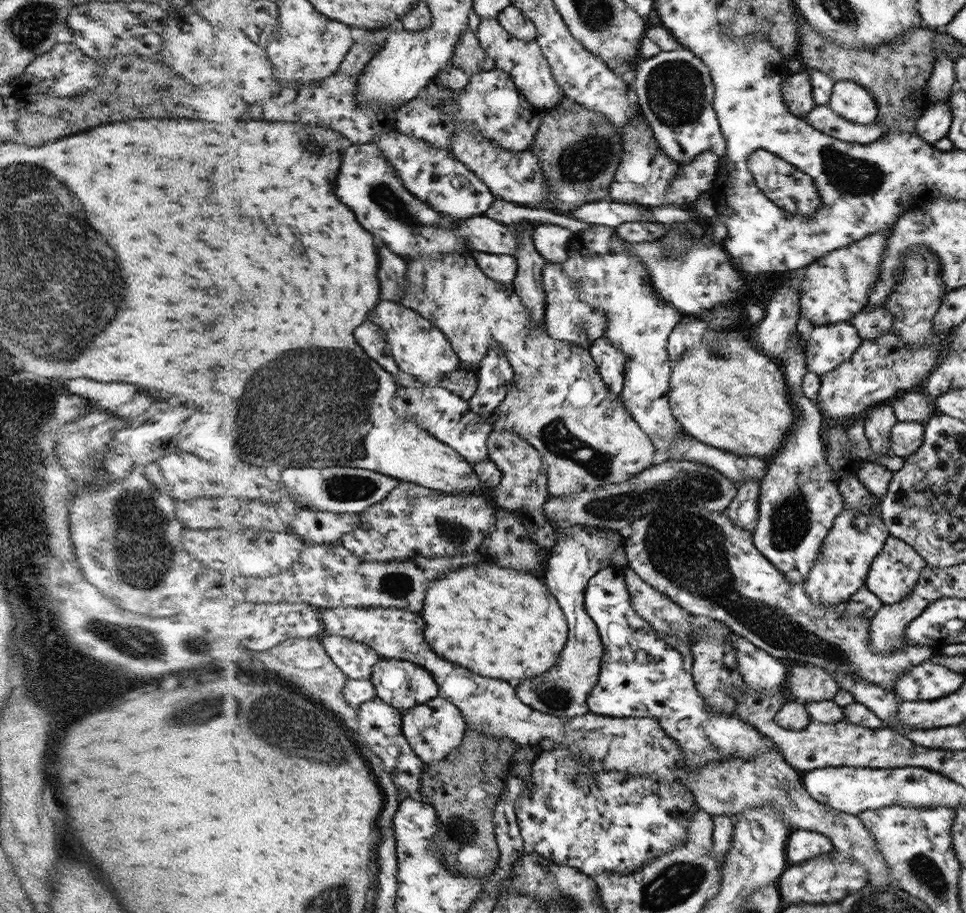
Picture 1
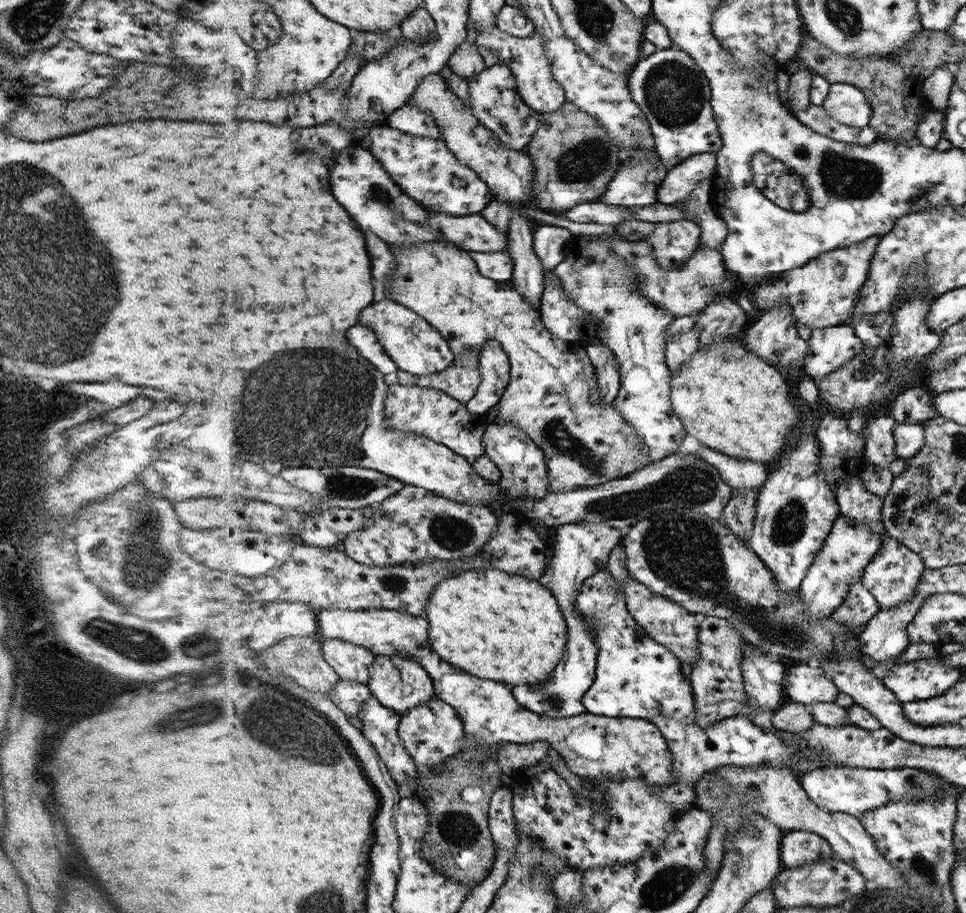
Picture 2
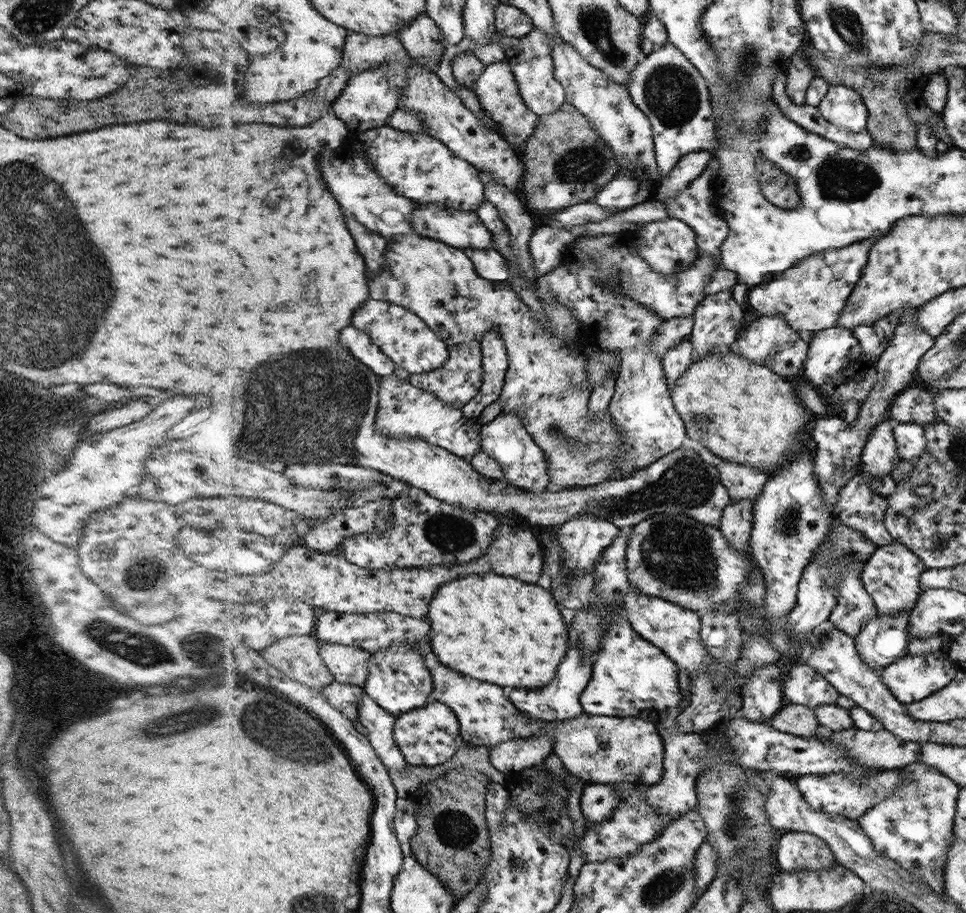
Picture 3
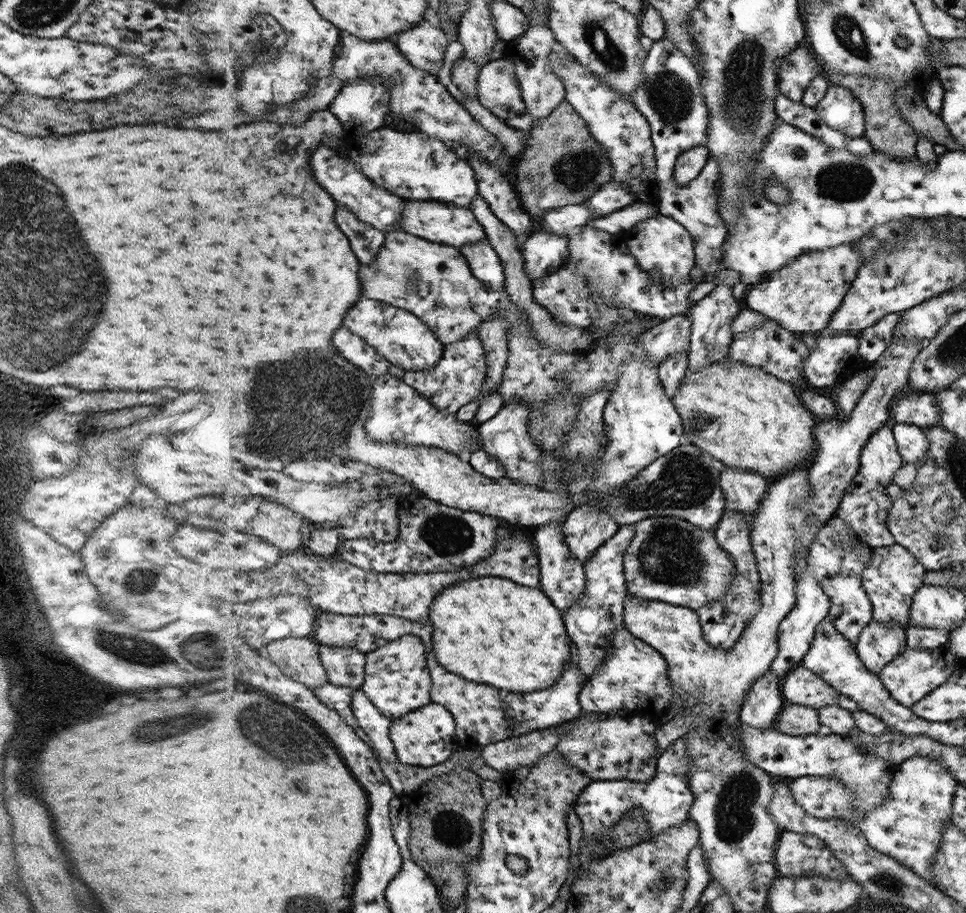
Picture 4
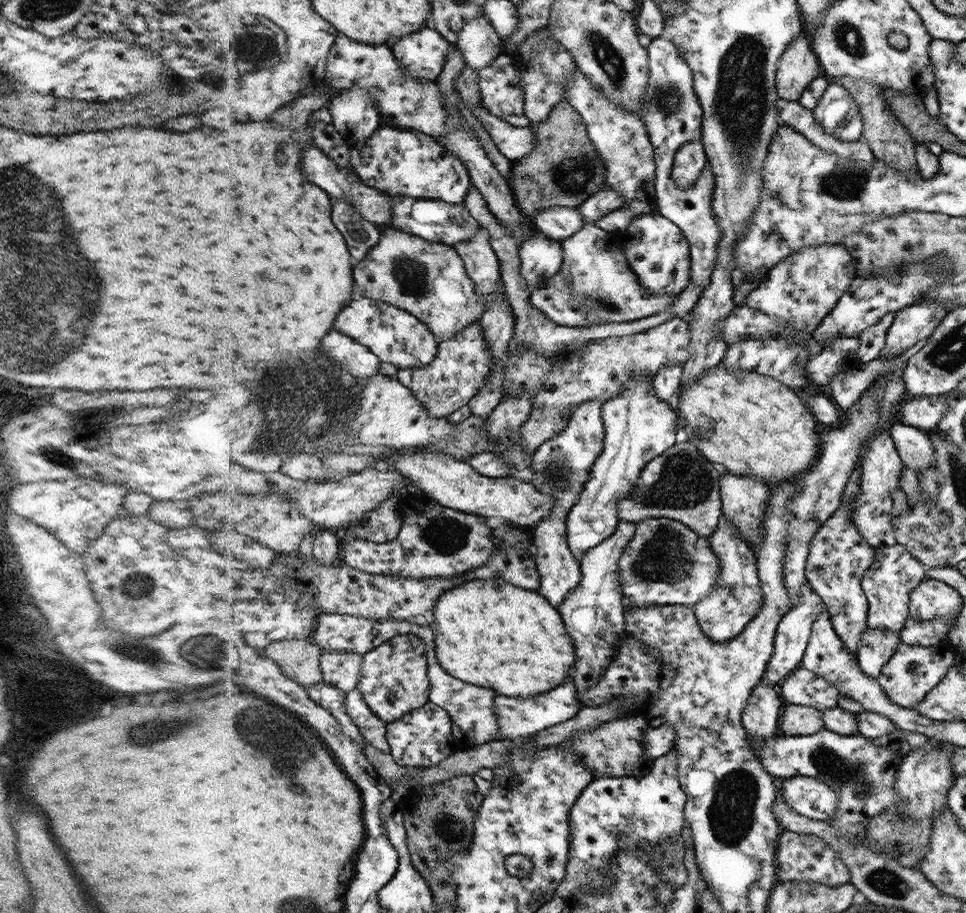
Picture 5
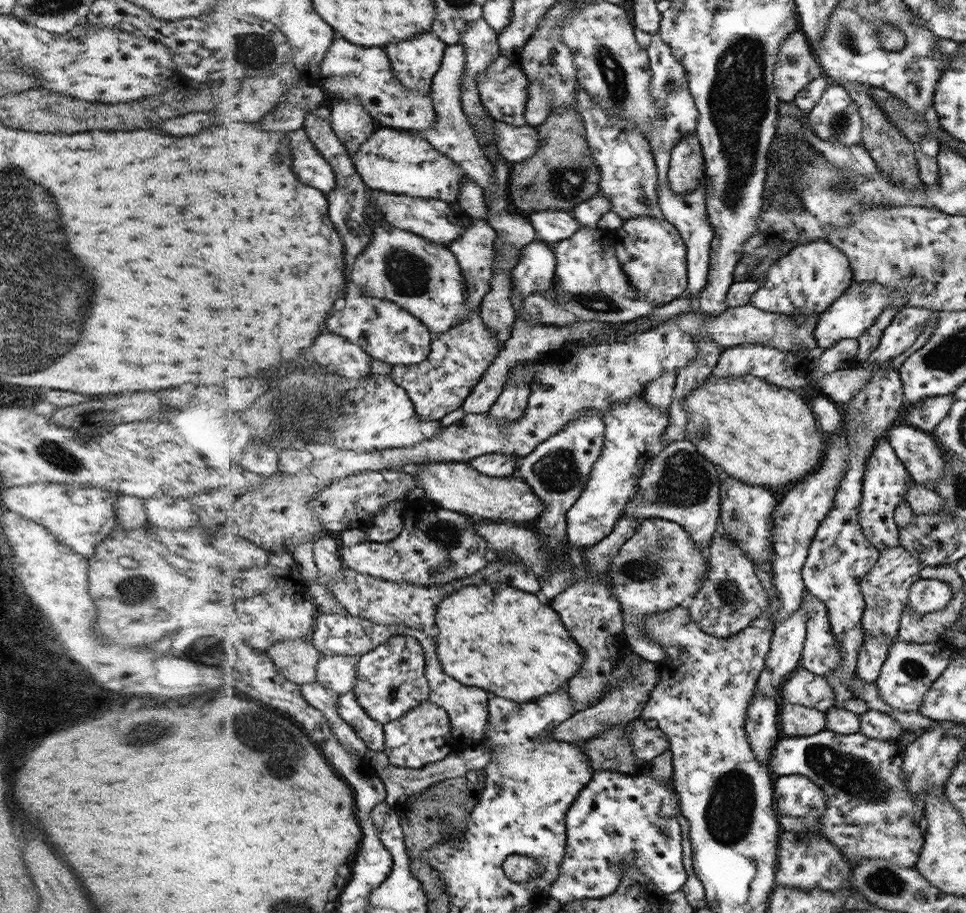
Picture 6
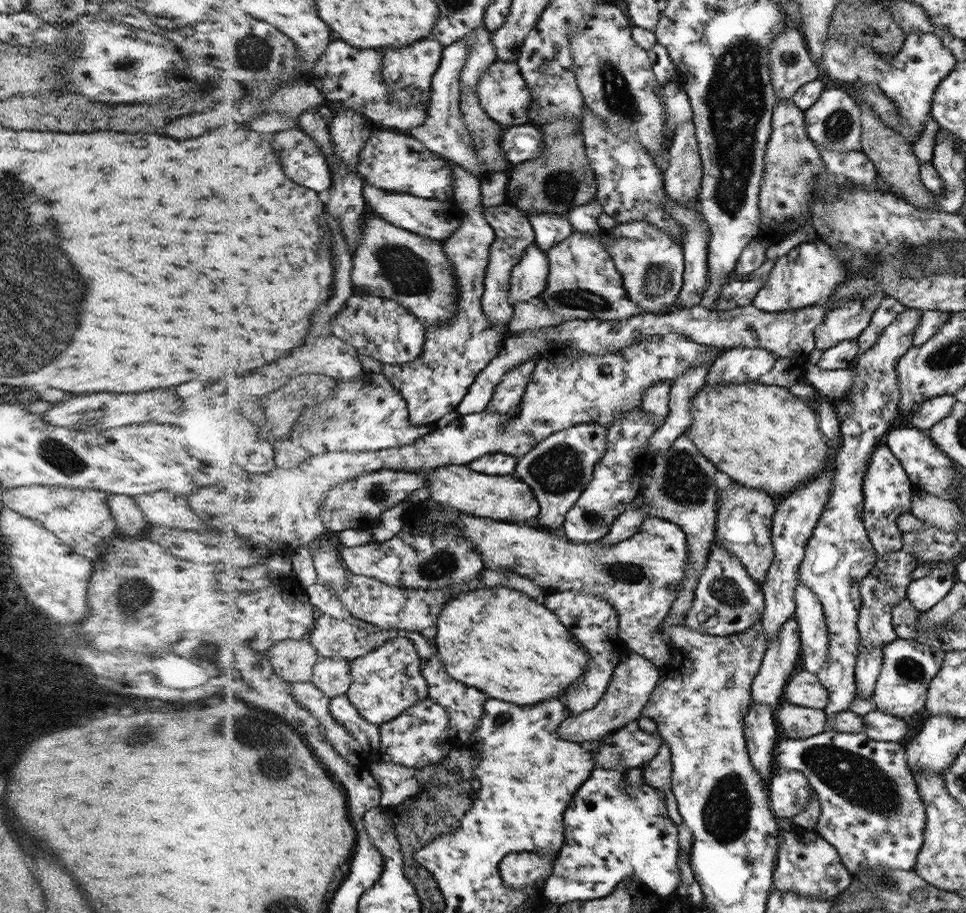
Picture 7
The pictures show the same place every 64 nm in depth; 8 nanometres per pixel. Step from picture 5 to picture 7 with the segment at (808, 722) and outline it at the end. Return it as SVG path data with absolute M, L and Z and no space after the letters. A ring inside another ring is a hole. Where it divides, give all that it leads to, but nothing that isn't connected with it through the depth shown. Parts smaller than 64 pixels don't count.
M783 701L777 707L776 718L786 739L810 738L823 733L828 723L825 709L798 706Z

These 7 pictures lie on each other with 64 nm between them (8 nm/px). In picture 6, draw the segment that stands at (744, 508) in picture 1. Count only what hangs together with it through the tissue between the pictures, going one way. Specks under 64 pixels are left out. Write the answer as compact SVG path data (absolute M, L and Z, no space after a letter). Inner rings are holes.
M721 521L707 548L711 573L703 582L703 588L688 603L691 621L706 634L718 638L728 638L744 630L769 608L768 596L756 575L753 562L735 545L731 536L723 533Z

